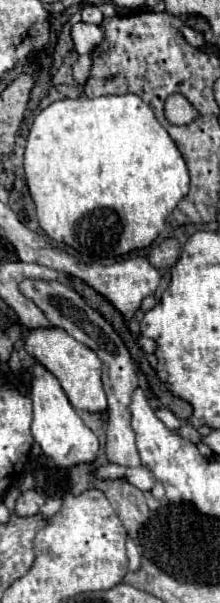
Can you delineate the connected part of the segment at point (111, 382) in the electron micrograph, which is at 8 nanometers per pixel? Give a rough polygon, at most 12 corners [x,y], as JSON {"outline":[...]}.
{"outline":[[19,282],[47,320],[103,362],[111,464],[141,466],[131,428],[135,362],[75,288]]}

